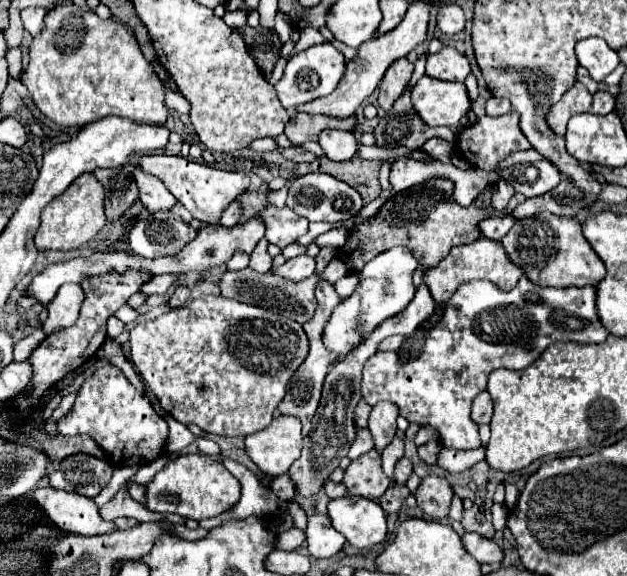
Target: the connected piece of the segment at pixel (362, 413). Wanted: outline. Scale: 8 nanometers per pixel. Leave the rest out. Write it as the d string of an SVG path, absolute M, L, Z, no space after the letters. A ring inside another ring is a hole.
M361 401L361 403L357 405L357 409L355 409L355 425L357 425L357 427L367 427L369 413L371 413L371 407L369 407L365 401Z

